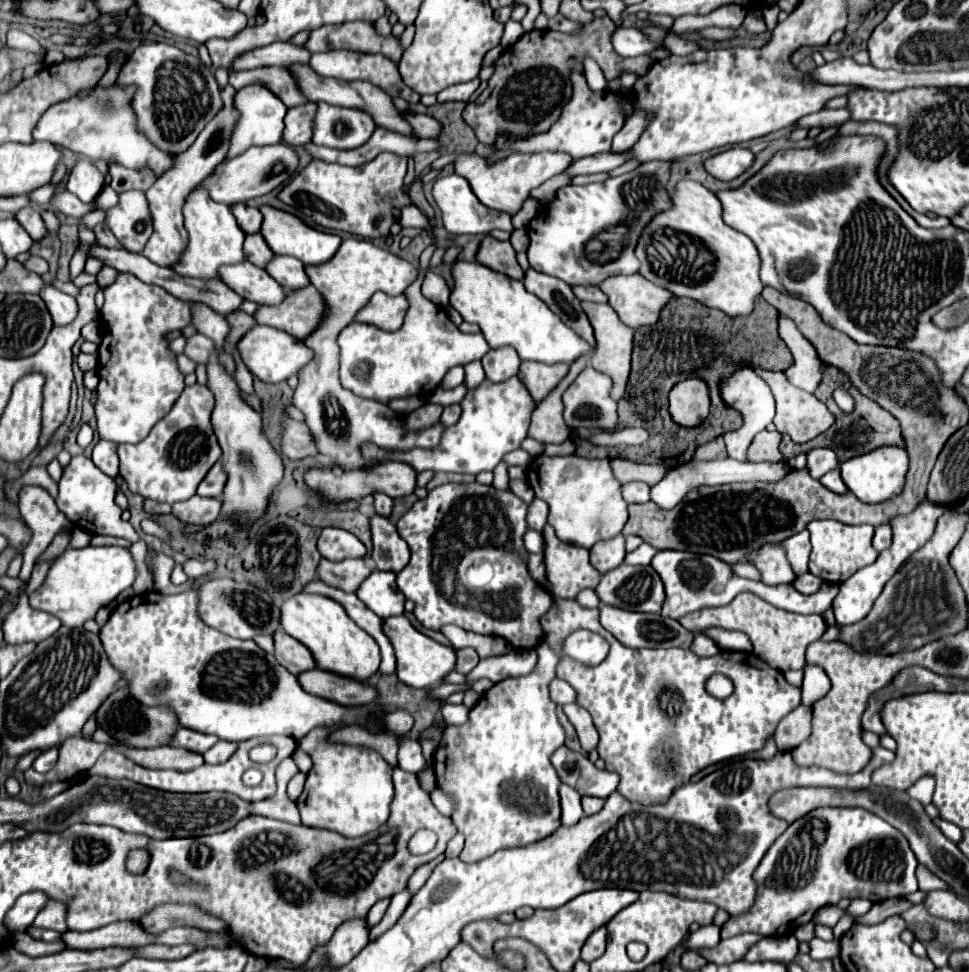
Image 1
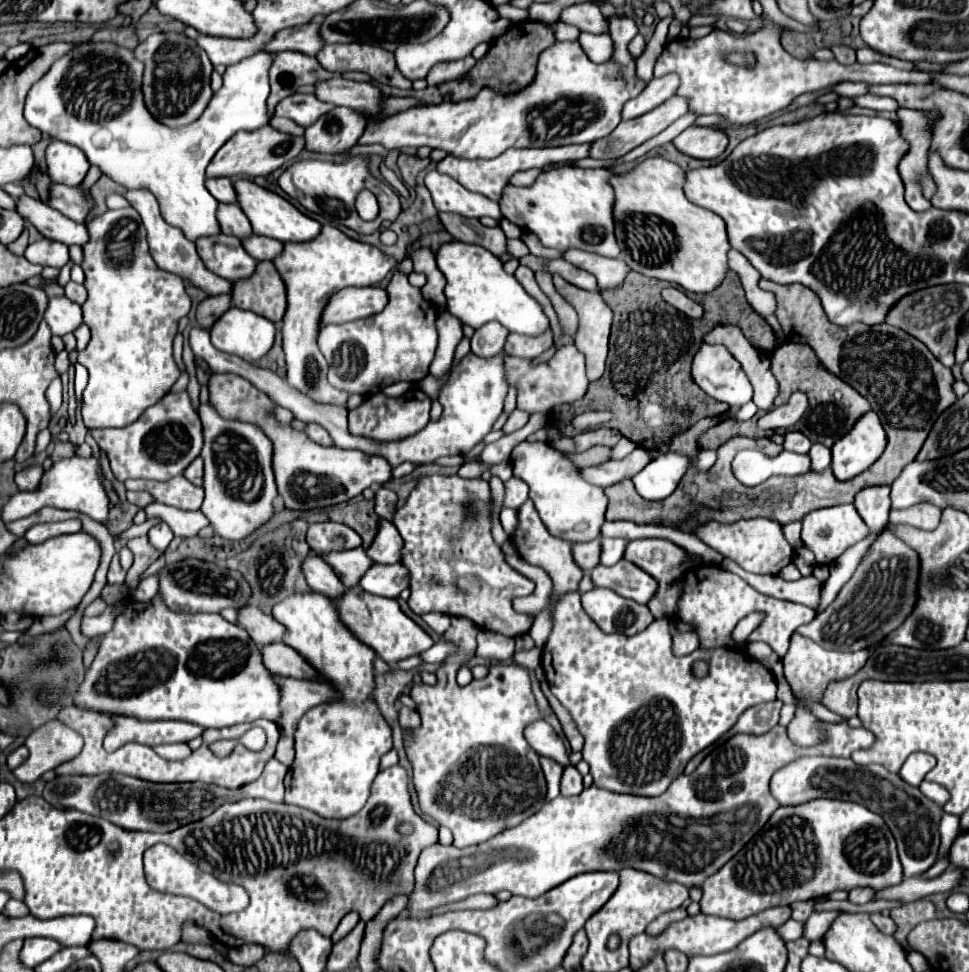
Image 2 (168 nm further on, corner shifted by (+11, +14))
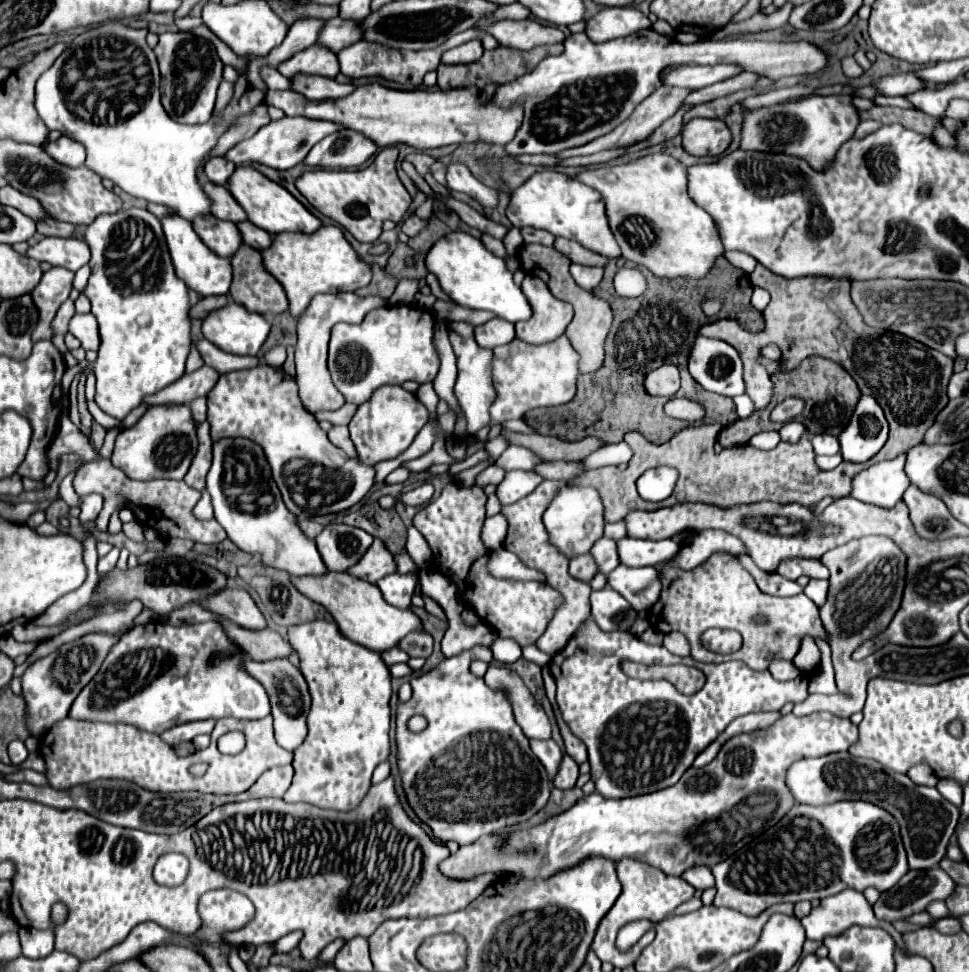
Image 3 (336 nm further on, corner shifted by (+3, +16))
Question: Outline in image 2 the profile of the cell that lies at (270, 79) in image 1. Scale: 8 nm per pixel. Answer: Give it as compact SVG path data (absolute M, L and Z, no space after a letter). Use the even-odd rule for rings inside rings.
M278 52L274 64L269 70L270 95L267 99L267 111L270 117L278 100L296 92L298 86L316 84L318 80L330 80L334 74L320 68L320 62L312 56L298 52Z

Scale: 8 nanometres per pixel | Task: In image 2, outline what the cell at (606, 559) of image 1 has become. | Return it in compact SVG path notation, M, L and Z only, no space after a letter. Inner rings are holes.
M600 538L584 544L574 544L572 552L574 552L574 562L584 572L590 572L594 566L600 564Z

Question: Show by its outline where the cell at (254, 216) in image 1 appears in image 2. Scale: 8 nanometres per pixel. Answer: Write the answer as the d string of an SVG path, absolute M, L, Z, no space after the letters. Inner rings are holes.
M208 178L206 188L218 202L236 202L236 192L230 178Z

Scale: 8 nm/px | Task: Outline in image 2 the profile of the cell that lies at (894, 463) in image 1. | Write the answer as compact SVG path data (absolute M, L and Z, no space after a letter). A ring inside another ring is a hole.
M876 412L862 414L850 434L832 446L832 470L838 480L850 480L872 466L886 448L886 432Z

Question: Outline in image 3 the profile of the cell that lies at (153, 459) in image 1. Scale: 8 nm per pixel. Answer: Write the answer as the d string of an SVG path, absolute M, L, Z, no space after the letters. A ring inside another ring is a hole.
M160 404L150 406L146 414L132 428L126 428L118 434L114 454L110 460L116 468L120 468L128 478L134 480L154 480L154 478L182 480L190 468L196 450L198 450L198 436L190 406Z

